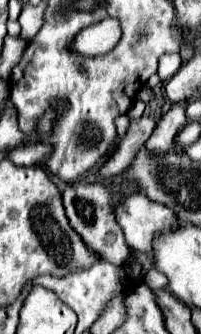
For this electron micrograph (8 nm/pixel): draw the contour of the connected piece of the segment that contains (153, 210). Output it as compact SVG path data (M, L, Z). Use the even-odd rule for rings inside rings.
M129 194L117 206L117 222L125 232L127 244L153 258L153 240L157 234L175 230L179 226L171 208L149 200L145 194Z

